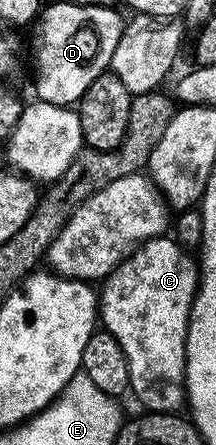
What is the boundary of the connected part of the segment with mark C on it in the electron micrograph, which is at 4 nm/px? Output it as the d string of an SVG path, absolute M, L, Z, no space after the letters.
M168 235L156 236L146 244L138 244L120 266L104 277L99 288L99 320L104 331L112 334L127 354L131 370L129 387L145 412L177 412L185 399L185 343L193 299L199 287L199 264L188 251Z

